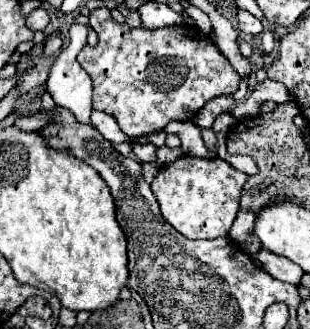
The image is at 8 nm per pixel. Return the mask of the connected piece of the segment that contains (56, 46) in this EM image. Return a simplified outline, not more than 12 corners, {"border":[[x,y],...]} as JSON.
{"border":[[58,32],[48,34],[44,52],[56,54],[62,48]]}

